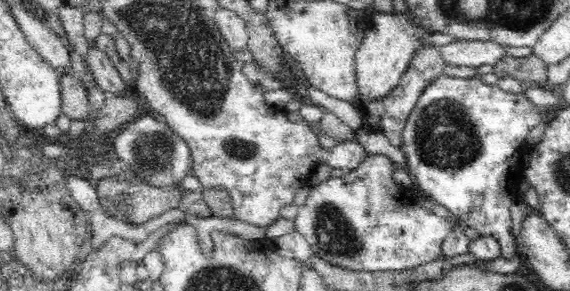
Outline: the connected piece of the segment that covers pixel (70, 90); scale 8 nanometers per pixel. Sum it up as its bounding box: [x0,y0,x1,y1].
[59,73,89,121]

